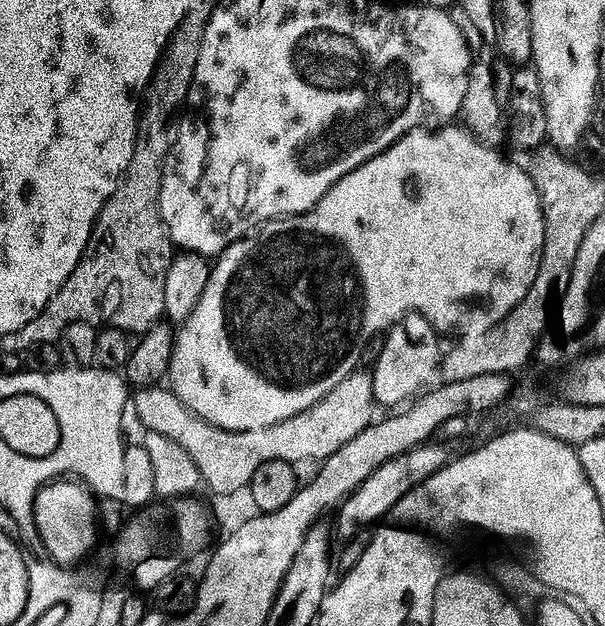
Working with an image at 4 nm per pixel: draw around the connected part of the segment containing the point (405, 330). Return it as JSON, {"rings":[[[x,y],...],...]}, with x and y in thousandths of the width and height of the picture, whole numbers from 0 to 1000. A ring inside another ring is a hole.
{"rings":[[[689,498],[671,502],[650,524],[641,526],[631,543],[635,558],[621,575],[621,591],[613,596],[620,644],[648,652],[641,655],[655,655],[689,637],[716,612],[712,607],[722,605],[731,580],[727,543],[729,532]]]}

